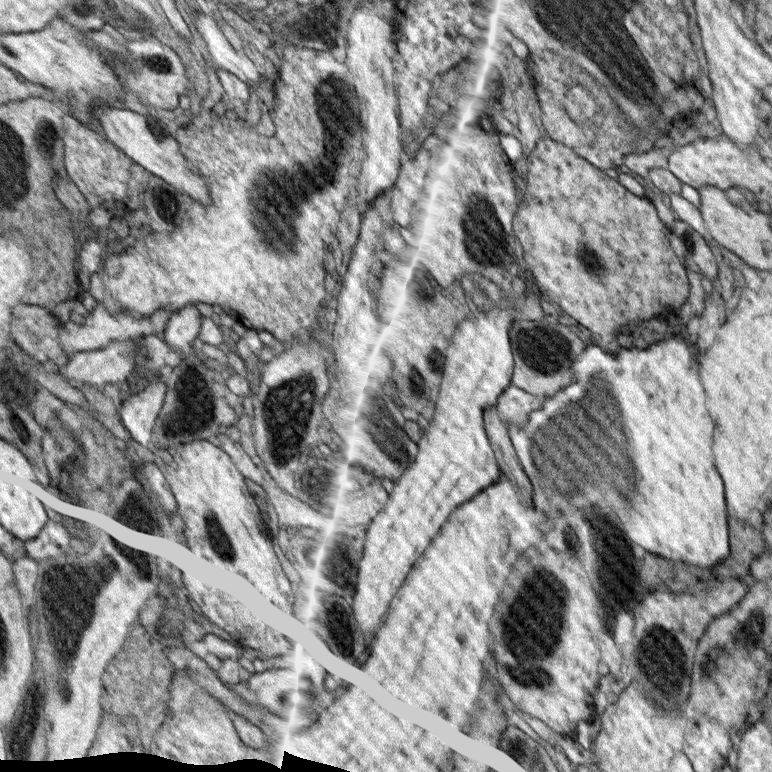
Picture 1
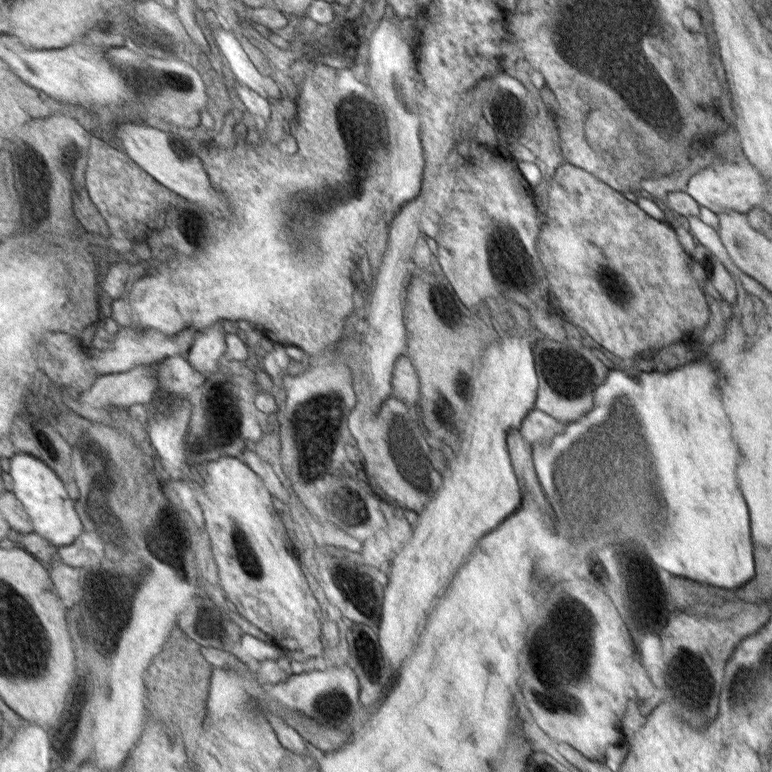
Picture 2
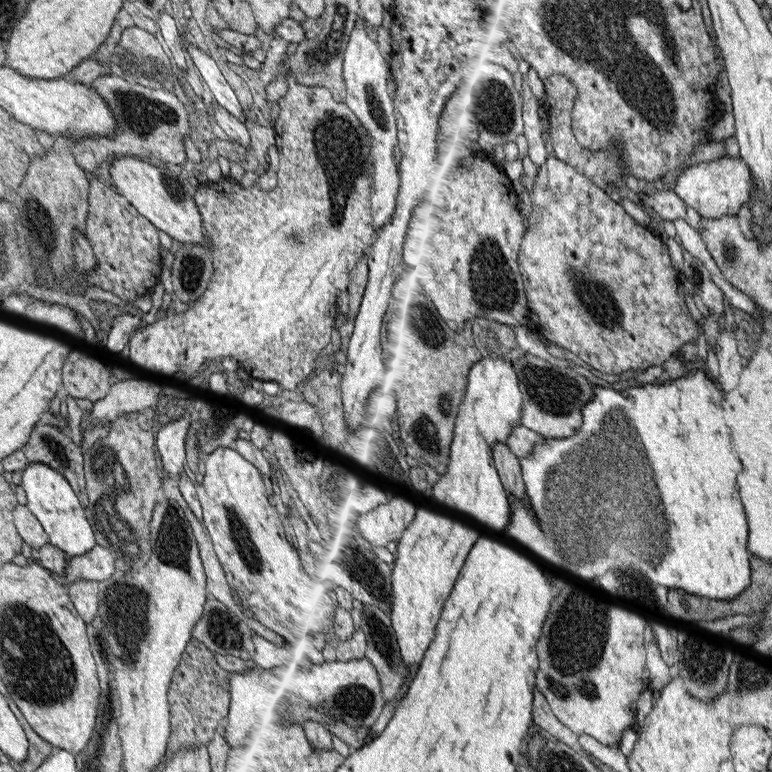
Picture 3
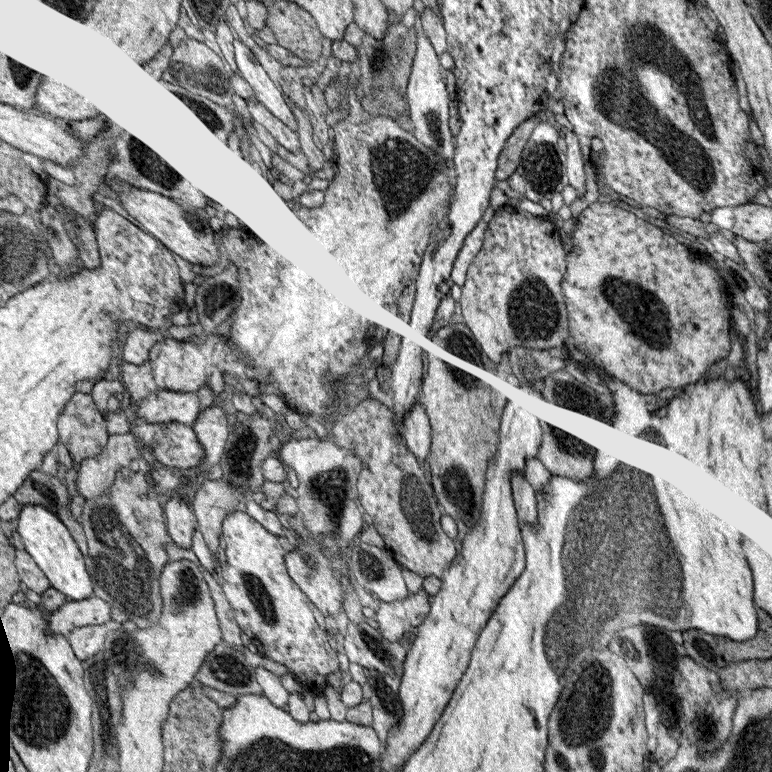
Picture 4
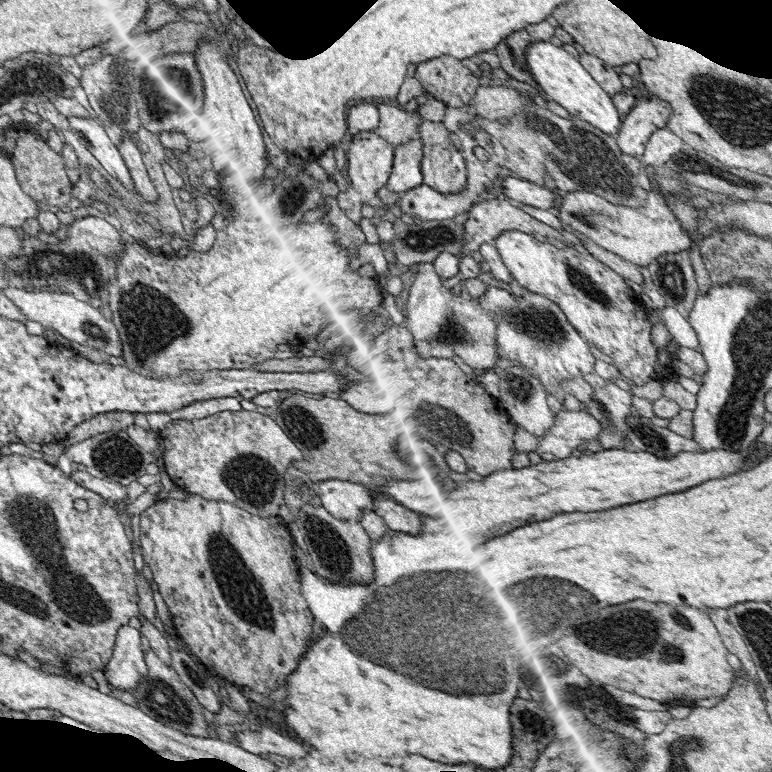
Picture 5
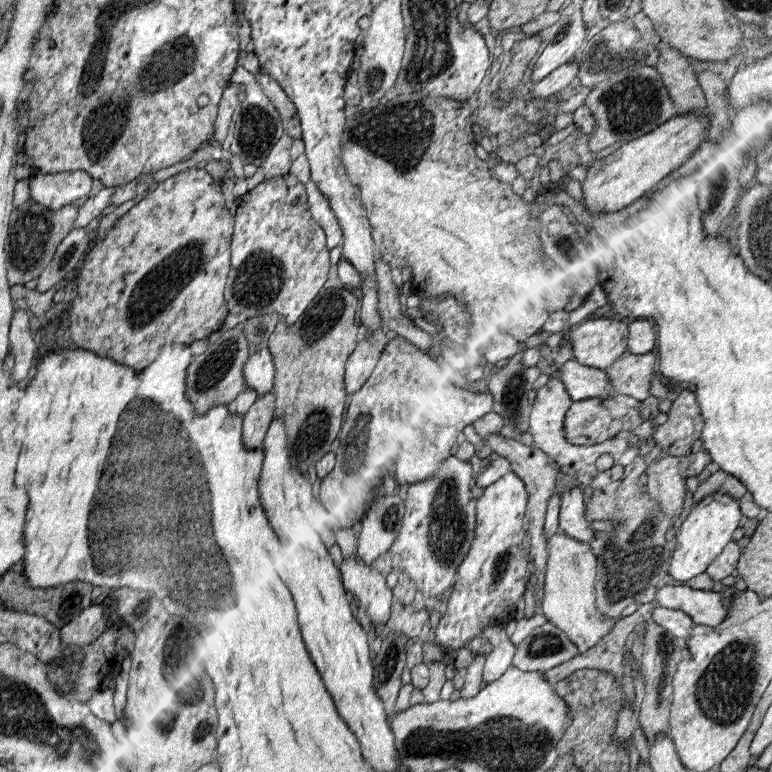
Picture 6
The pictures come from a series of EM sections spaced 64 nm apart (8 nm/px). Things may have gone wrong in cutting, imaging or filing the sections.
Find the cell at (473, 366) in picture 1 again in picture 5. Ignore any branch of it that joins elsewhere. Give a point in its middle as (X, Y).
(475, 512)

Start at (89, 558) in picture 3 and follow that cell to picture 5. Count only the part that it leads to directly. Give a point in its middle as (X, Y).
(649, 116)

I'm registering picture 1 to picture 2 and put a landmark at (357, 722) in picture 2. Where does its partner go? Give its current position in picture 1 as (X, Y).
(323, 708)

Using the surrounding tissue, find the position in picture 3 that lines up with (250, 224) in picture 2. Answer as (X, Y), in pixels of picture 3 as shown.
(239, 263)

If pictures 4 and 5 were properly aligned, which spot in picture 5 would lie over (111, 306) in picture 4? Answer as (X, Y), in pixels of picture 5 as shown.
(331, 77)

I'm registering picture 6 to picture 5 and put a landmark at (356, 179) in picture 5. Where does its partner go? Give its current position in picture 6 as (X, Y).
(586, 327)

